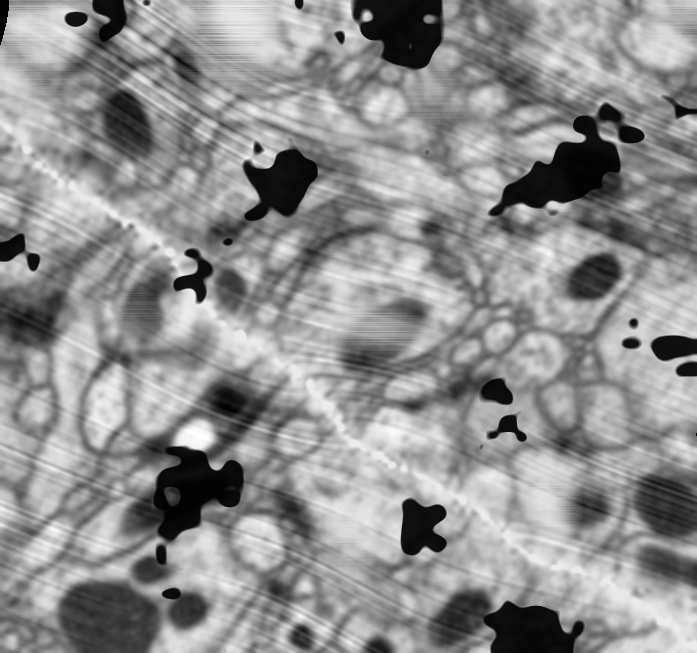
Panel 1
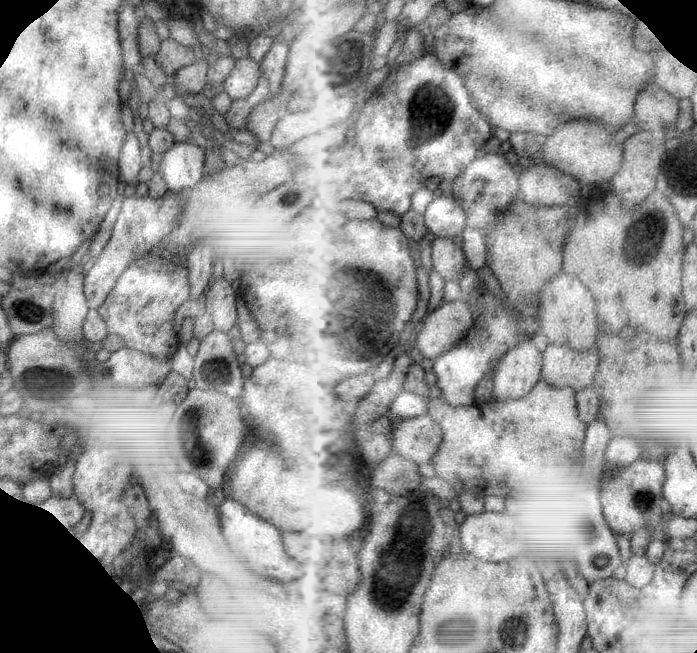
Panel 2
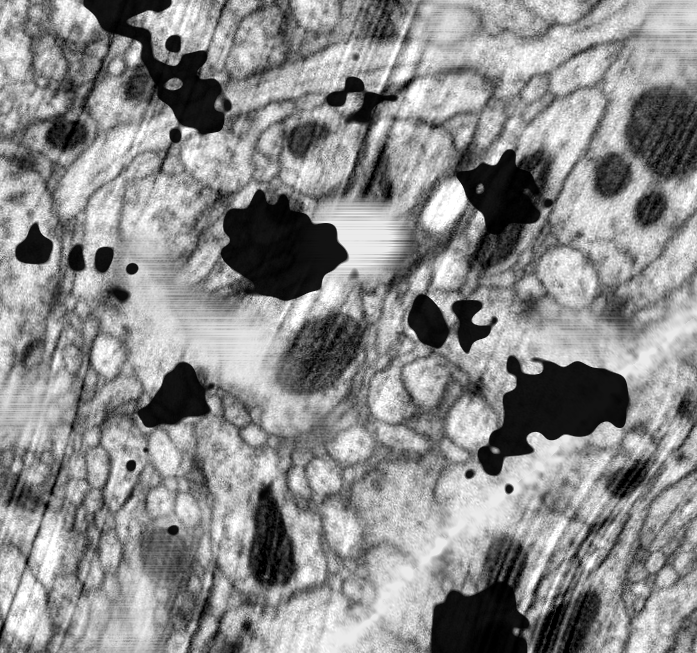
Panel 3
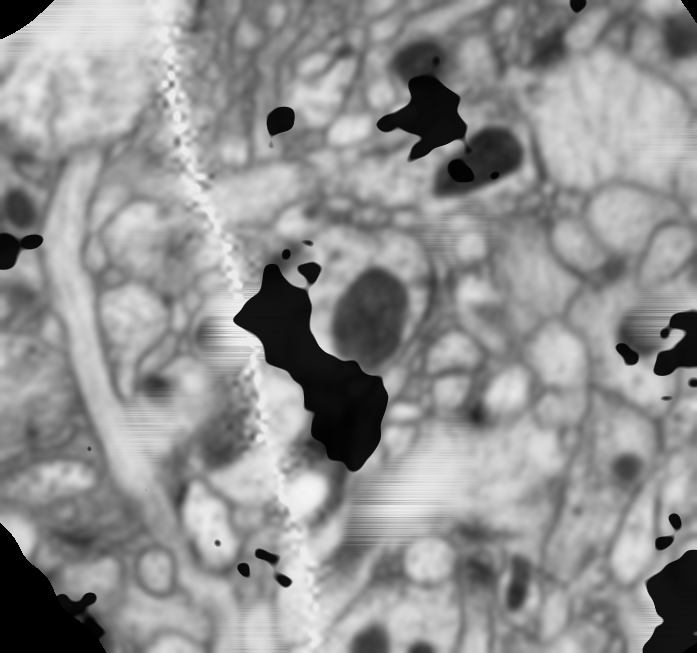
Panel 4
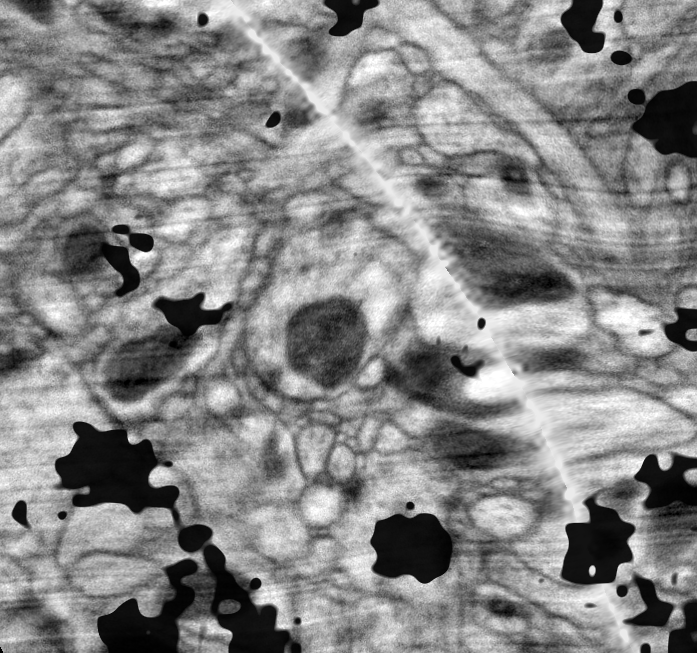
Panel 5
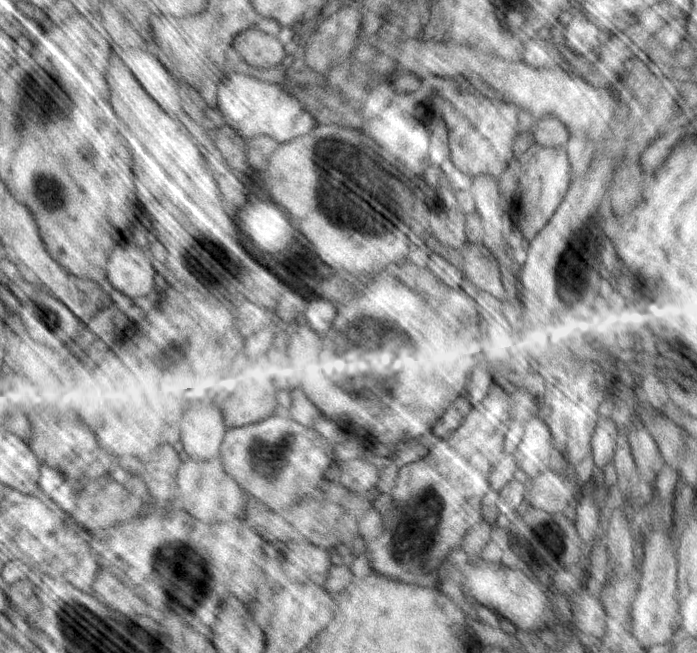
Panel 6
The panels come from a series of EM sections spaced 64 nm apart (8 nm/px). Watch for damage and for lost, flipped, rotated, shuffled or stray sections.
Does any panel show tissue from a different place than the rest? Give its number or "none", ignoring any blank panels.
none

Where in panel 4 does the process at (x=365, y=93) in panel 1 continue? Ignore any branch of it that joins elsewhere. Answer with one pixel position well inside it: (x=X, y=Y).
(x=234, y=150)

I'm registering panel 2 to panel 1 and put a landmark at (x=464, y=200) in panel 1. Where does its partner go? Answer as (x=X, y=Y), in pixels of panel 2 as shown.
(x=295, y=159)

